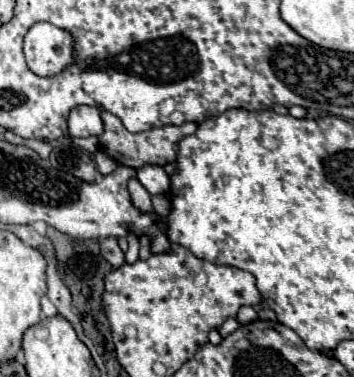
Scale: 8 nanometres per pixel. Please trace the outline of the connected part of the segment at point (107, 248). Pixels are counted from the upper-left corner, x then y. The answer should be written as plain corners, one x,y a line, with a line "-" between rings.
106,238
100,242
102,246
102,256
112,264
112,268
118,268
124,264
124,252
118,246
116,238

